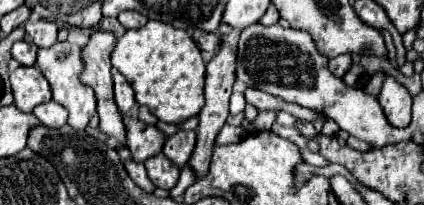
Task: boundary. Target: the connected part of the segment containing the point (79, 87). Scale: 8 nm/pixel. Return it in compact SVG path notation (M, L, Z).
M56 41L48 49L38 49L36 67L48 79L48 83L52 87L52 99L68 109L68 113L70 113L68 115L68 125L72 129L84 129L88 125L90 117L96 113L96 97L94 97L94 91L90 87L82 85L82 81L80 81L80 73L84 69L82 47L78 47L70 41L62 41L62 43Z

